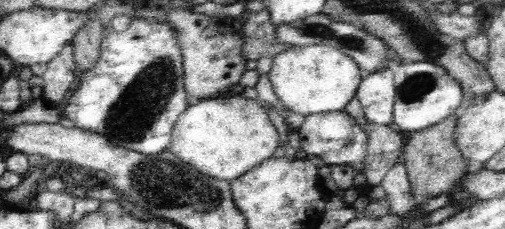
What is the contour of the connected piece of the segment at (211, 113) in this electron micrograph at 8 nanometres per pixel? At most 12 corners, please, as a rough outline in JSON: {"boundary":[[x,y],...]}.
{"boundary":[[246,94],[203,98],[168,150],[231,181],[273,157],[277,127]]}

